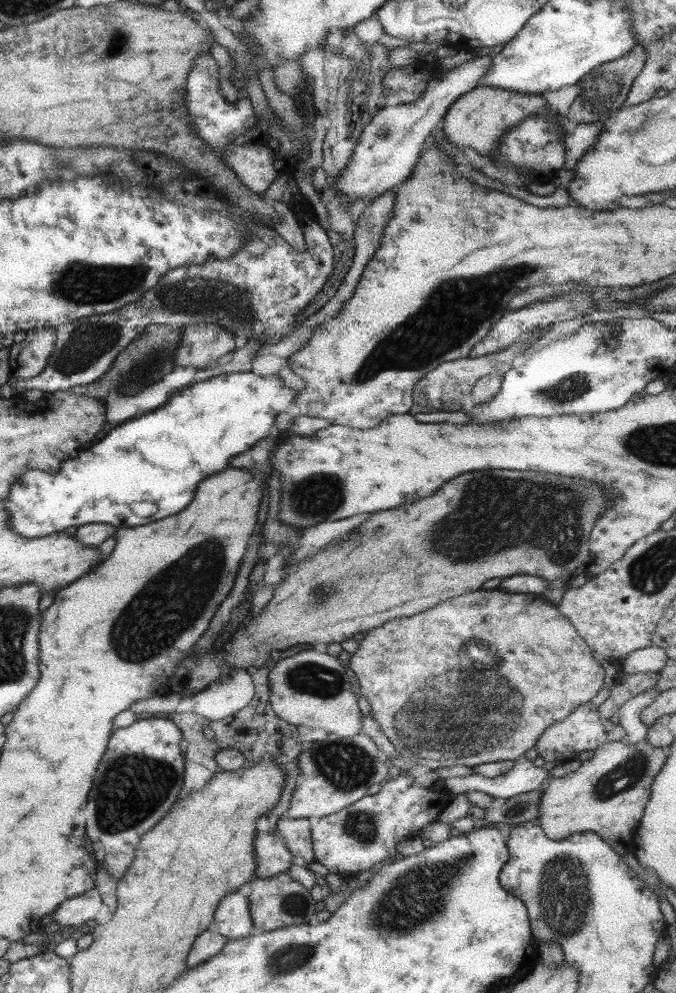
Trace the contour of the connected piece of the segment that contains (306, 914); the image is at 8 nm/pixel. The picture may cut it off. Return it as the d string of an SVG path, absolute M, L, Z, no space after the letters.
M280 873L272 878L254 879L248 896L249 914L254 931L272 931L275 928L312 922L316 901L311 899L309 891L304 890L286 873Z

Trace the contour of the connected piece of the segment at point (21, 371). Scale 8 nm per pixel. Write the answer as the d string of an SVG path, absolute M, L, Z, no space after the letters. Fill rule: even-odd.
M53 327L29 330L25 339L9 347L8 378L33 378L43 371L53 351L56 333Z

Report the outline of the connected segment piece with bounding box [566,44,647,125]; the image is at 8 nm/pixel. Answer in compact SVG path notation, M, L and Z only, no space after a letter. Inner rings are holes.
M635 44L621 58L605 62L589 70L586 75L583 75L576 82L580 91L568 108L567 120L575 122L576 125L590 124L595 121L603 121L605 118L615 114L627 98L633 79L635 79L645 64L646 56L643 46Z

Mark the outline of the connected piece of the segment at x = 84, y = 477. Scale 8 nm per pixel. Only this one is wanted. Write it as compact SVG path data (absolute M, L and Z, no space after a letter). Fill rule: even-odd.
M240 371L211 378L207 376L207 382L199 382L183 390L167 404L159 406L159 410L125 422L117 426L117 430L113 428L101 442L93 444L93 448L79 452L77 458L65 458L56 474L27 470L11 486L8 498L3 501L3 509L11 516L11 530L15 530L15 534L23 534L23 538L39 538L51 532L61 532L67 526L143 526L147 522L177 514L179 508L189 504L189 498L193 498L203 476L225 470L231 456L245 452L265 438L275 422L276 414L285 412L287 406L294 404L296 394L297 391L283 386L283 380L278 375L259 376L250 371ZM131 502L153 502L157 512L149 518L139 518L131 512Z

